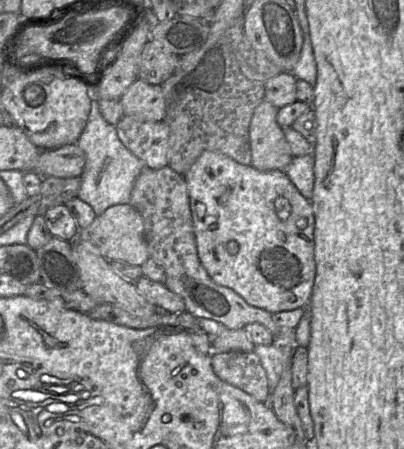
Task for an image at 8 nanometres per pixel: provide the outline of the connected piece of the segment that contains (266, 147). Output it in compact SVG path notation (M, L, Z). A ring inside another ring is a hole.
M263 99L250 122L251 166L260 171L284 171L293 158L282 127L276 121L277 111Z

